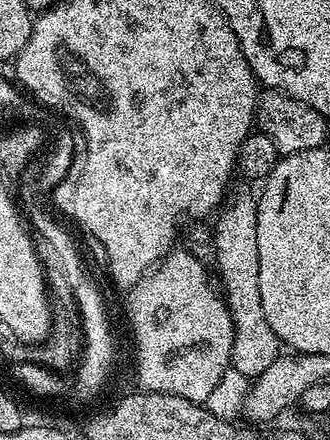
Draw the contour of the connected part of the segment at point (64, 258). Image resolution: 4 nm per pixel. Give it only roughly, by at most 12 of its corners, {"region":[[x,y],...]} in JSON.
{"region":[[52,208],[27,219],[51,298],[52,327],[33,360],[70,372],[83,352],[76,289],[87,280]]}

